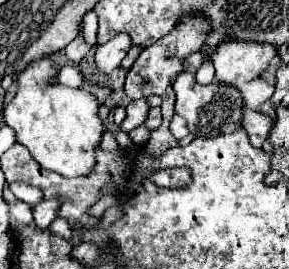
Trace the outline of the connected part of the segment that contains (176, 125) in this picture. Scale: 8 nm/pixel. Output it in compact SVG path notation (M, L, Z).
M173 115L173 121L171 121L171 133L173 133L173 137L175 139L181 139L181 137L185 137L189 131L187 131L187 123L185 123L185 119L183 117L179 117L179 115Z

